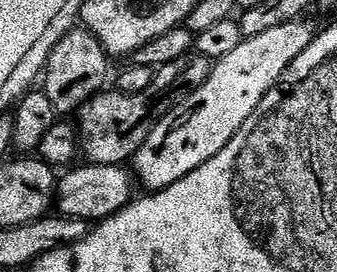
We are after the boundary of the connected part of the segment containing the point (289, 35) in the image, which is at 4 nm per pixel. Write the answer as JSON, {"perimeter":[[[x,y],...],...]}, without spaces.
{"perimeter":[[[306,18],[290,20],[287,24],[274,26],[273,29],[258,33],[257,36],[241,39],[238,47],[230,50],[230,54],[226,54],[221,60],[217,60],[211,65],[212,73],[185,100],[178,101],[156,125],[153,123],[147,129],[148,137],[141,142],[137,152],[135,149],[130,160],[135,179],[139,183],[141,180],[148,187],[145,189],[159,190],[186,178],[186,174],[198,170],[198,166],[202,166],[210,158],[214,158],[214,154],[218,154],[218,150],[222,150],[222,146],[226,146],[226,142],[240,129],[242,122],[246,122],[246,118],[250,118],[250,114],[254,114],[258,102],[262,102],[262,98],[286,70],[286,66],[290,66],[290,62],[294,58],[298,58],[298,54],[302,50],[306,50],[306,46],[310,46],[310,42],[316,37],[317,25],[314,26],[310,21],[304,19]]]}

